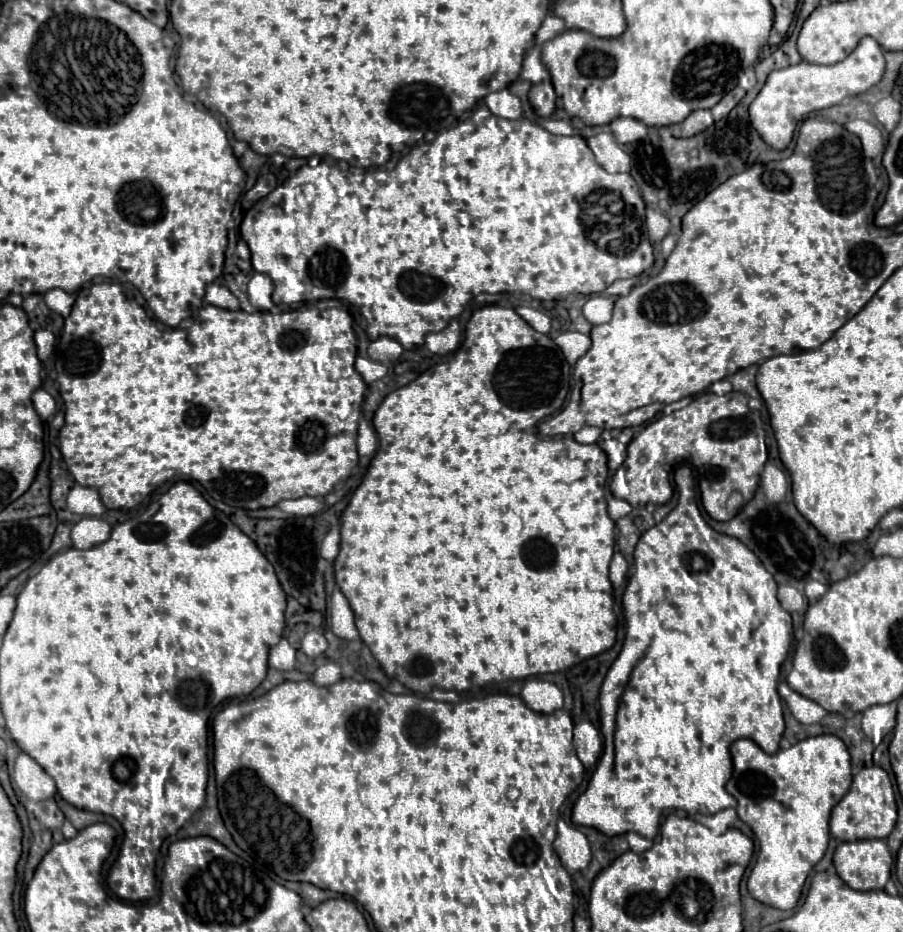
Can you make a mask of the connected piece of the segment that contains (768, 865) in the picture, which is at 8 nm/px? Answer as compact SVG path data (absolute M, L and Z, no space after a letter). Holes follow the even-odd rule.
M817 735L775 755L767 755L751 739L735 741L729 751L733 757L733 775L727 783L727 791L737 799L739 819L753 829L761 845L747 889L753 899L789 911L797 905L809 871L825 855L831 809L851 787L851 759L847 747L835 735ZM783 785L795 785L795 793L783 797L783 793L779 793Z

